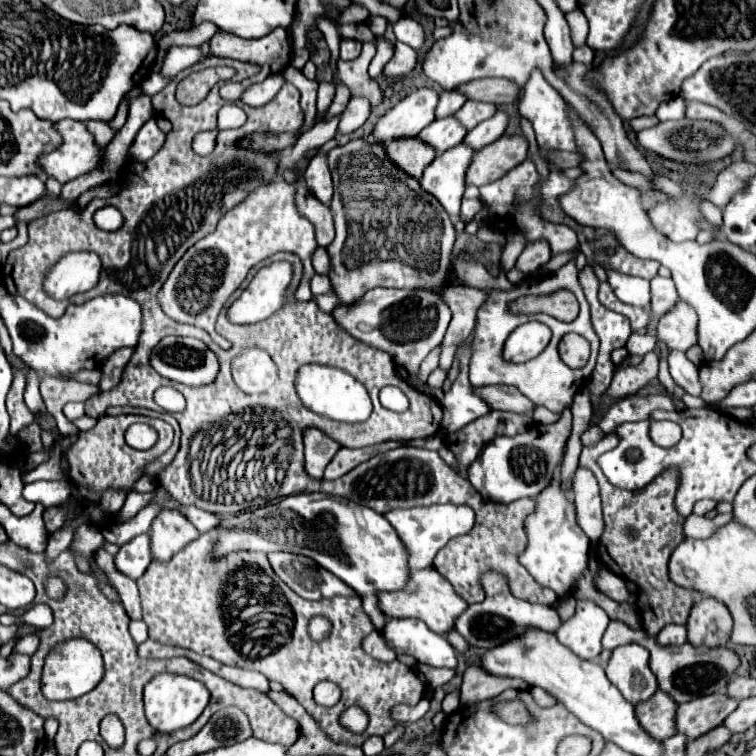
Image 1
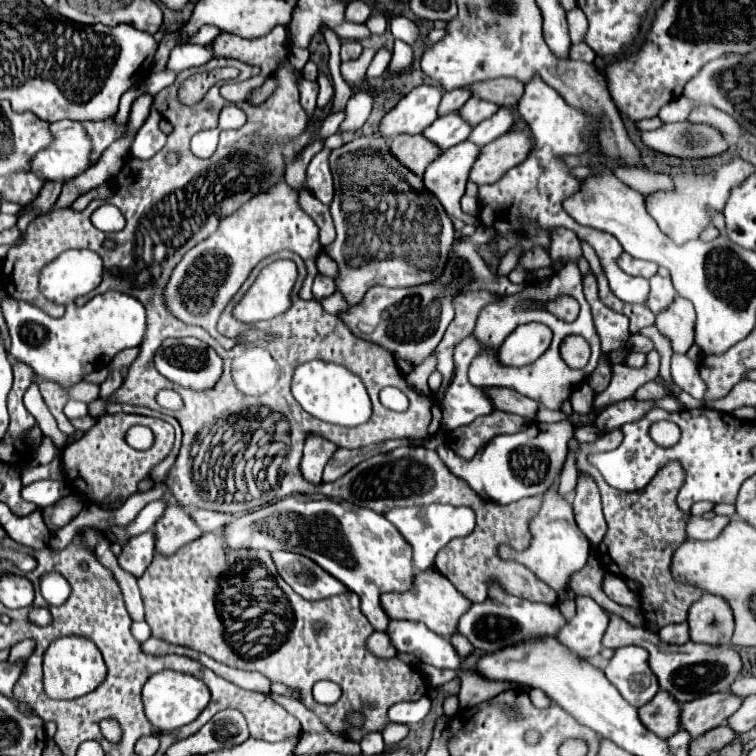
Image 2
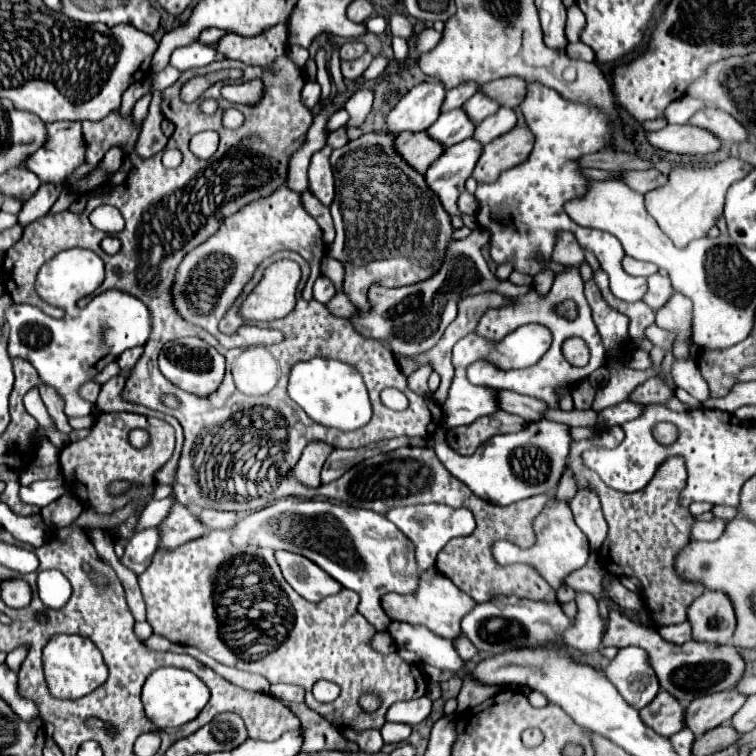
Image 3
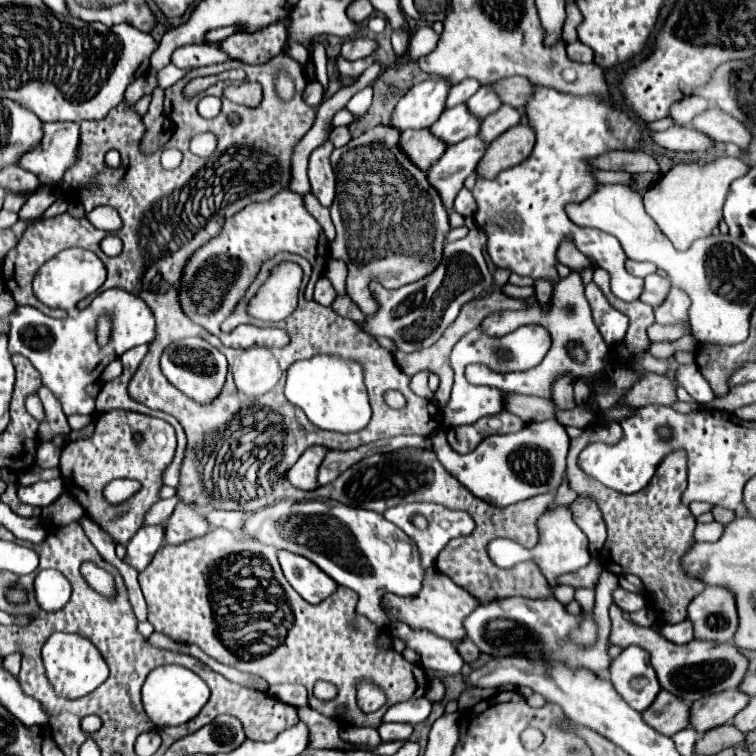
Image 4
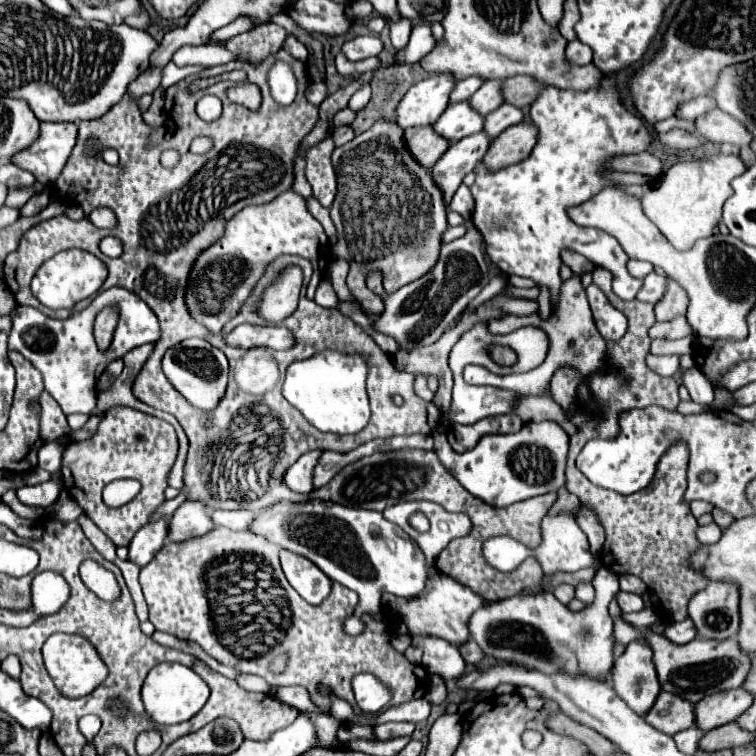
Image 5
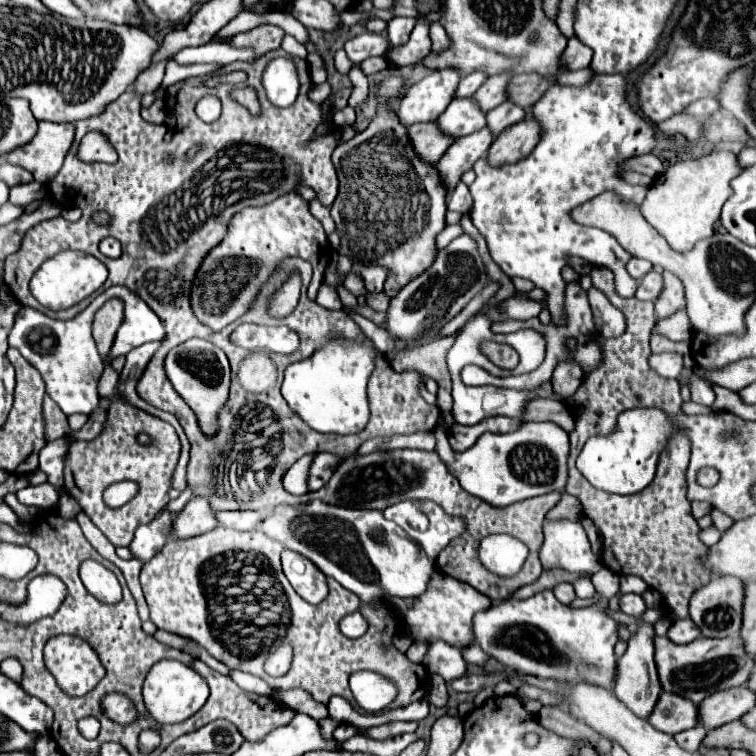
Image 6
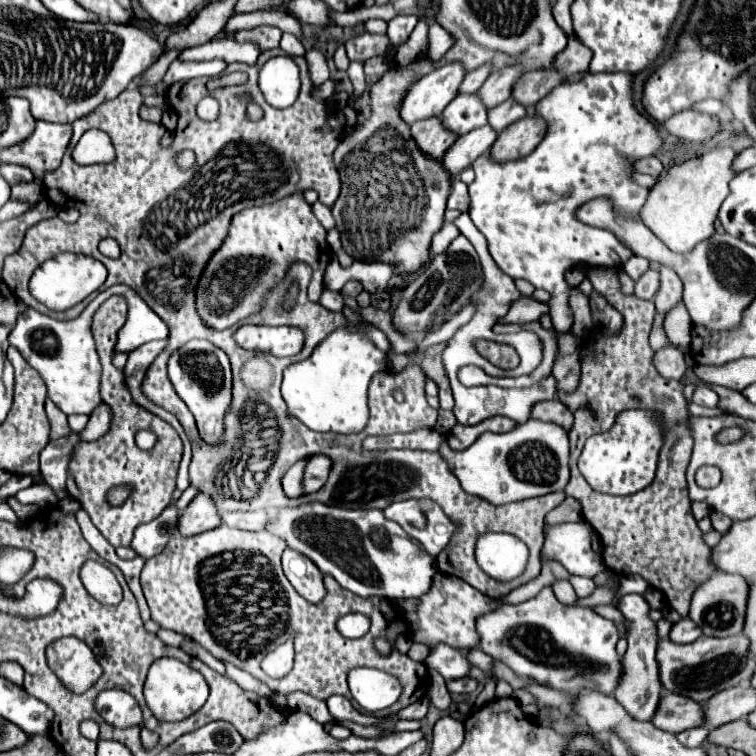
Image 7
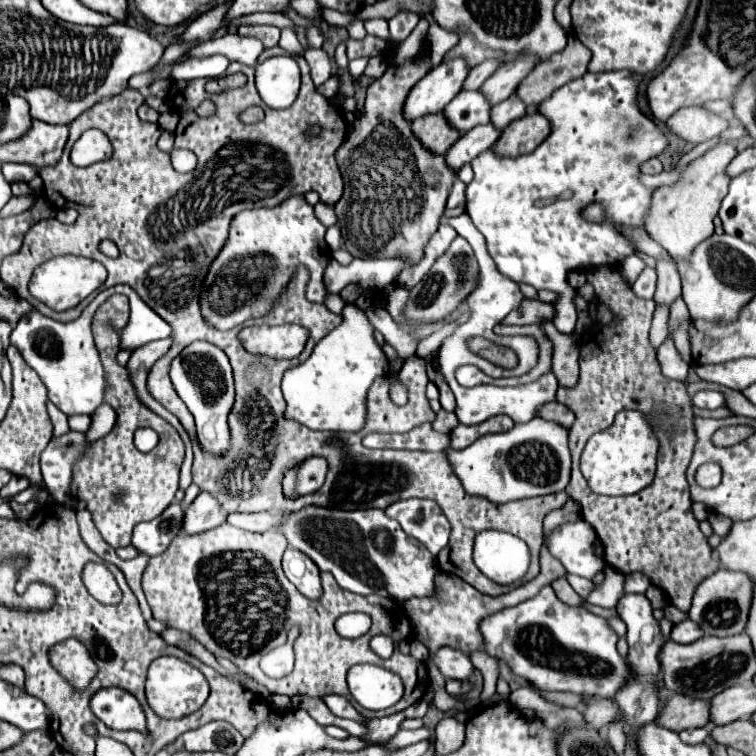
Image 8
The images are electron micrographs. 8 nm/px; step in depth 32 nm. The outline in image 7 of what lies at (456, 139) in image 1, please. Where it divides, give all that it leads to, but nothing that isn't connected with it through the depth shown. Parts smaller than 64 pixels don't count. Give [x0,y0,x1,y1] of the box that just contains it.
[442,94,488,136]

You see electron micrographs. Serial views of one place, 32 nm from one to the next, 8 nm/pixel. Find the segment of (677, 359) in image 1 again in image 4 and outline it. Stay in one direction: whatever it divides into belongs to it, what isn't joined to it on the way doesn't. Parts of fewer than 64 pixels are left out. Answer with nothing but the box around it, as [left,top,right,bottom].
[676,364,714,404]

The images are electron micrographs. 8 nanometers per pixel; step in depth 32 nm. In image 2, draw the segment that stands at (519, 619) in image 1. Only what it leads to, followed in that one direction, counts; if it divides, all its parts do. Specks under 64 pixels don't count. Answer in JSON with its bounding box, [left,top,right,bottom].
[458,582,566,652]

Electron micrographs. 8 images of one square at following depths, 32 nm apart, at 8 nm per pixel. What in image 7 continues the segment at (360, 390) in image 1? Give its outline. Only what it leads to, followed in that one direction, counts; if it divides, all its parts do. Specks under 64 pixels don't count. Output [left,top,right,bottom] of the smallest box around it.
[282,308,386,434]

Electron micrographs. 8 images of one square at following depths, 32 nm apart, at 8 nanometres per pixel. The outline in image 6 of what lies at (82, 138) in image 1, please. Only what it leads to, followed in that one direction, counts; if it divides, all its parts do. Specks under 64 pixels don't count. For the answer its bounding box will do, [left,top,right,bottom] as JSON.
[4,122,74,184]

